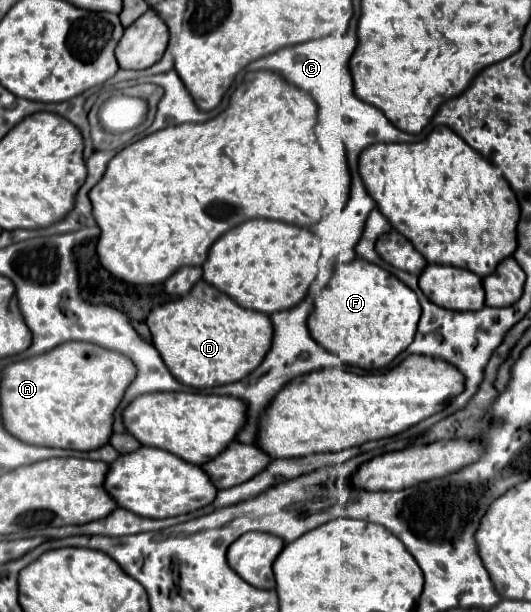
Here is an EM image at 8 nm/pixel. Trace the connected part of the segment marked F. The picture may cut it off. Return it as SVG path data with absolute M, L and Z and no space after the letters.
M356 258L348 264L338 264L332 278L330 278L322 294L314 300L314 310L308 318L308 328L312 338L326 350L334 352L344 364L358 366L364 370L378 370L388 366L400 352L404 352L410 342L414 340L416 326L420 320L422 308L418 304L418 298L414 290L410 290L404 282L400 282L394 274L388 270Z

